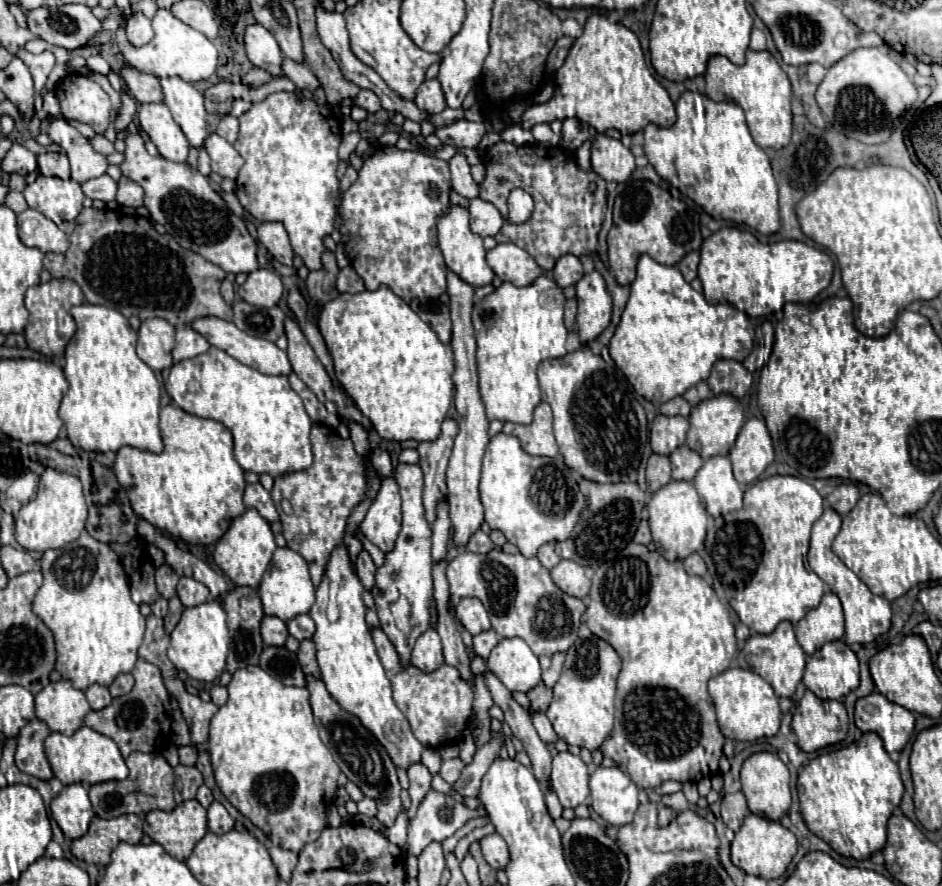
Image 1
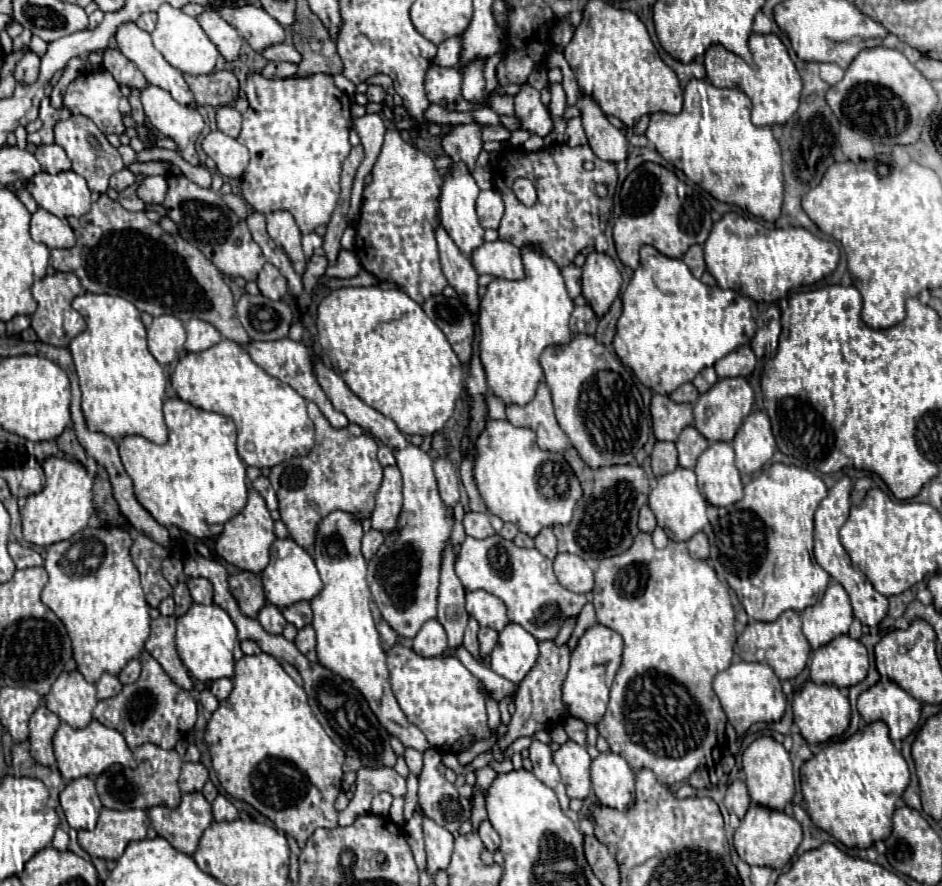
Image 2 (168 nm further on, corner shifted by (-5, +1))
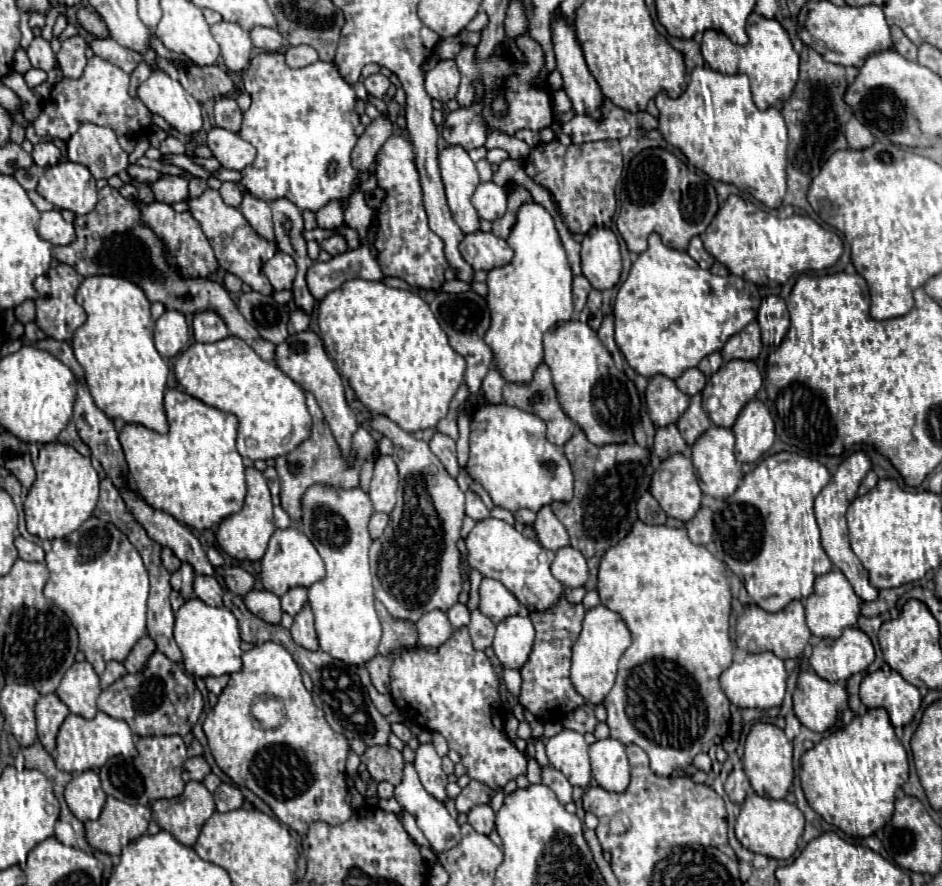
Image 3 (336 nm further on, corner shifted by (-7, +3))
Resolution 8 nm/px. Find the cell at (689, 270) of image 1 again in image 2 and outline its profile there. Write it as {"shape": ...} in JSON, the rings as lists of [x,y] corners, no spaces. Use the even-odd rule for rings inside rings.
{"shape":[[[691,245],[687,249],[687,253],[683,255],[683,261],[693,271],[693,275],[697,275],[697,279],[703,275],[703,271],[705,271],[705,259],[703,259],[703,247],[701,245]]]}

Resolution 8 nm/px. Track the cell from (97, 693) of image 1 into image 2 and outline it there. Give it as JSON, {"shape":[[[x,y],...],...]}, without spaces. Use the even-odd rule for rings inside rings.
{"shape":[[[103,673],[101,679],[95,683],[97,685],[97,697],[99,699],[109,699],[115,697],[121,691],[121,681],[117,675],[111,673]]]}

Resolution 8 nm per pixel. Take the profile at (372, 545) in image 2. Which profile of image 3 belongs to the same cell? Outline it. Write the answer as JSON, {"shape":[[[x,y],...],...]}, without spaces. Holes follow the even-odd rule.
{"shape":[[[373,513],[373,515],[371,515],[371,521],[369,521],[369,533],[371,533],[371,539],[381,537],[383,529],[387,527],[387,519],[389,519],[389,515],[385,515],[385,513]]]}

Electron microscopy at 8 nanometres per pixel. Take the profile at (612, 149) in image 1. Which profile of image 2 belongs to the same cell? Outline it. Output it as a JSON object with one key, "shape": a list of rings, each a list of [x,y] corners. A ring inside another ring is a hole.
{"shape":[[[579,95],[575,107],[581,113],[583,129],[587,133],[589,145],[593,147],[595,155],[611,163],[627,159],[627,149],[625,149],[627,137],[609,123],[607,115],[601,111],[597,101],[589,95]]]}

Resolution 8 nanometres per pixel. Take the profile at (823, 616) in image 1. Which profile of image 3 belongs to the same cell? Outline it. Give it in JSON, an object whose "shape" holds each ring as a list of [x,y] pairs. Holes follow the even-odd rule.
{"shape":[[[837,569],[829,571],[827,575],[821,575],[815,579],[815,591],[805,599],[805,617],[807,627],[815,637],[831,637],[837,639],[845,627],[853,627],[859,619],[861,611],[861,599],[855,595],[853,587],[845,579],[845,575]]]}

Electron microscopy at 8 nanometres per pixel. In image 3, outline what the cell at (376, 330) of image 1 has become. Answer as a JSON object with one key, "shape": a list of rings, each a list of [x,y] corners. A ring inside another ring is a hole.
{"shape":[[[351,279],[319,303],[317,319],[327,355],[335,361],[339,373],[349,381],[357,399],[369,411],[387,415],[409,433],[435,427],[437,421],[447,415],[449,401],[463,383],[465,361],[455,349],[451,349],[447,335],[421,297],[405,289],[387,287],[381,281]]]}

